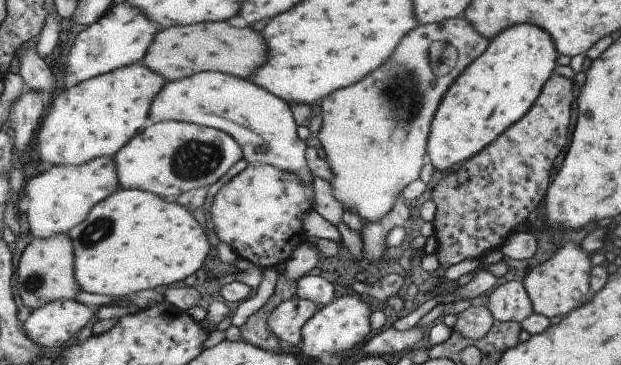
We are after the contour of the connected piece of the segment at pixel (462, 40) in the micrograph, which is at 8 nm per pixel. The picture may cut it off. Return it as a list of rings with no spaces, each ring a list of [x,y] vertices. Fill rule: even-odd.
[[[465,18],[420,24],[403,38],[403,44],[399,44],[395,56],[391,56],[391,60],[387,60],[383,68],[371,72],[371,76],[363,78],[359,84],[351,88],[339,89],[322,99],[323,126],[317,137],[324,147],[328,166],[333,173],[329,184],[333,189],[334,197],[342,204],[343,209],[359,214],[362,221],[379,222],[395,208],[401,192],[421,176],[421,170],[428,161],[428,144],[437,108],[441,106],[447,91],[463,71],[479,56],[485,54],[489,47],[490,39],[481,36],[475,28],[471,28],[471,24]],[[433,34],[437,39],[441,38],[443,42],[449,42],[451,46],[457,48],[459,60],[455,62],[451,74],[447,76],[437,76],[431,68],[429,50],[433,48],[431,46]]]

